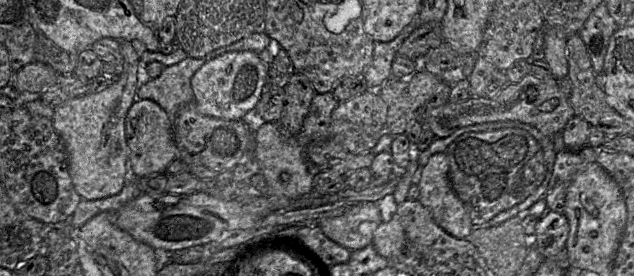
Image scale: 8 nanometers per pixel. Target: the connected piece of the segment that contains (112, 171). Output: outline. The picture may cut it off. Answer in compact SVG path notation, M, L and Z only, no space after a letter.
M127 40L119 41L123 58L121 75L110 86L96 93L74 97L57 106L53 114L53 128L59 136L67 157L67 169L76 193L85 200L98 200L118 194L125 184L129 148L125 135L126 114L134 102L137 68L140 56Z

